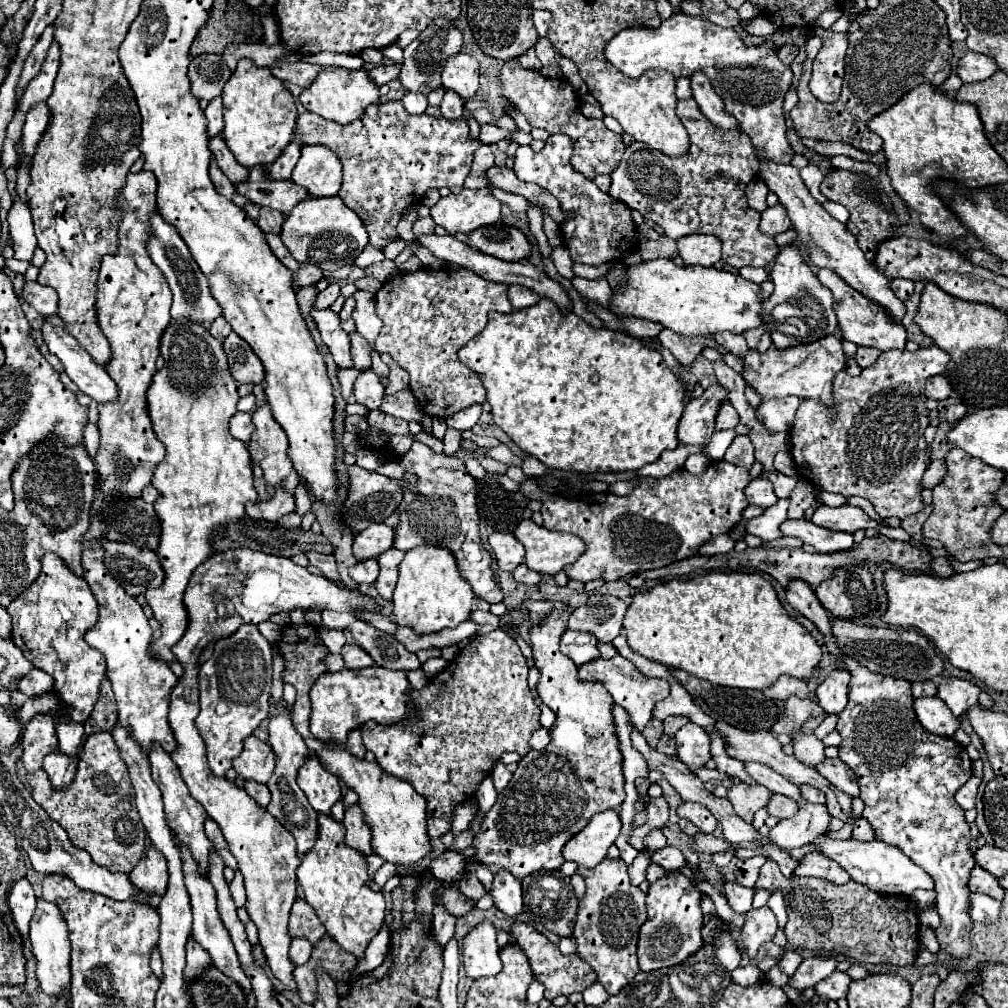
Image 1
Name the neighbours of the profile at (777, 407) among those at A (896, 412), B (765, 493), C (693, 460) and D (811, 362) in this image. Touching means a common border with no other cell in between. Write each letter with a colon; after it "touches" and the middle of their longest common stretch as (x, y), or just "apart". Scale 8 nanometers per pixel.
A: touches (794, 416)
B: apart
C: apart
D: touches (784, 397)

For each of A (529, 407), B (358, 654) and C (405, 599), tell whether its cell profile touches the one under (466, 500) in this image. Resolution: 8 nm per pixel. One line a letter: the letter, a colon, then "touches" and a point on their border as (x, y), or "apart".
A: apart
B: apart
C: touches (454, 560)

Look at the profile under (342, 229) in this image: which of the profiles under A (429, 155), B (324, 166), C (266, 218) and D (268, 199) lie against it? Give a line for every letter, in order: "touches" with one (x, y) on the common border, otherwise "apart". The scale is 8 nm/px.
A: touches (357, 215)
B: touches (323, 196)
C: touches (281, 224)
D: touches (297, 204)

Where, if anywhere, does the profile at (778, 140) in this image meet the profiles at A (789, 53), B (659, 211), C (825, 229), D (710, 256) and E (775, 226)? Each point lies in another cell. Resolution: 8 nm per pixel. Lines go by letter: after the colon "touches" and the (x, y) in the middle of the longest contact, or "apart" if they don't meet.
A: touches (781, 59)
B: touches (751, 142)
C: touches (774, 161)
D: apart
E: apart

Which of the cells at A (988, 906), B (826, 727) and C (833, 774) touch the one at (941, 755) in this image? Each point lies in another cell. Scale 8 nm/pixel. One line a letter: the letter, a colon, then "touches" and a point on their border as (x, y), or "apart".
A: touches (966, 908)
B: touches (836, 721)
C: touches (852, 772)

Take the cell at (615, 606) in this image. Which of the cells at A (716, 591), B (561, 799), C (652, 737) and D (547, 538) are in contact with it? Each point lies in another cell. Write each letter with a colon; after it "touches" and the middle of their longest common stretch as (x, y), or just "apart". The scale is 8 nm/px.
A: touches (623, 618)
B: touches (569, 618)
C: apart
D: apart

